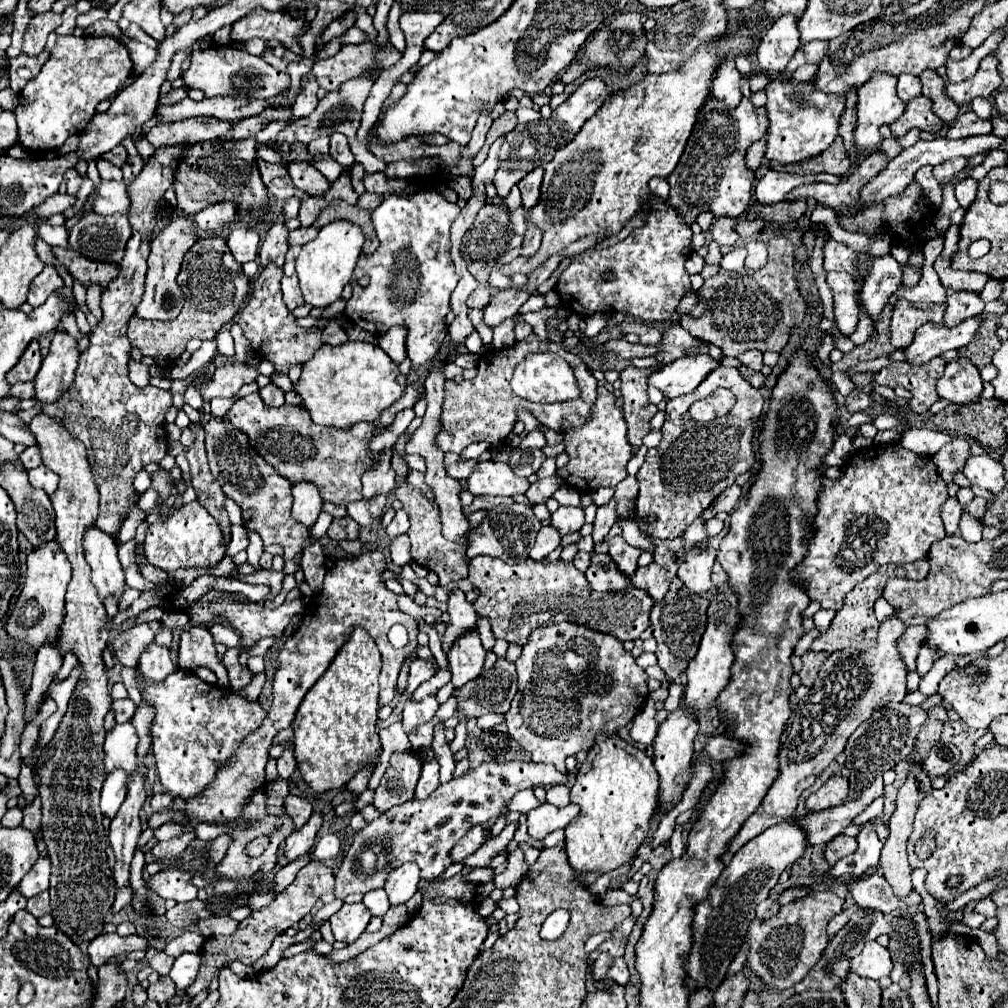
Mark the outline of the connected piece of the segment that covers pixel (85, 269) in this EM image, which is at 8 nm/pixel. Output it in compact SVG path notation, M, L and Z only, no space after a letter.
M52 246L52 252L56 256L56 260L68 270L68 274L78 280L80 284L84 284L86 288L90 284L98 284L102 290L108 288L108 284L120 274L120 264L104 264L104 262L96 262L90 258L84 258L82 254L70 250L70 248L58 248Z

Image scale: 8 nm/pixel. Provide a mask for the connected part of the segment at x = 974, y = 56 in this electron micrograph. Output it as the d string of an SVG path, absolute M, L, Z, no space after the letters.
M990 36L990 40L986 40L986 44L982 44L982 48L976 48L968 58L964 60L958 60L958 62L952 62L948 60L946 62L946 68L948 68L948 80L950 82L964 82L968 78L972 78L978 70L978 64L984 56L988 56L992 52L992 48L998 46L998 36Z

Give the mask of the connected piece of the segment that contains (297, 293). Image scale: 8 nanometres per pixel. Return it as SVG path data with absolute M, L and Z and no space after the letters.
M284 276L282 278L282 292L284 292L284 302L290 310L298 308L304 304L304 298L302 298L302 290L300 290L300 284L298 284L298 276Z

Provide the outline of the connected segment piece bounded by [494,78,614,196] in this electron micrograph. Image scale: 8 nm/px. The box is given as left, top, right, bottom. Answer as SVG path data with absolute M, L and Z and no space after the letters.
M592 78L592 80L586 80L566 102L562 102L556 110L552 110L550 120L540 118L536 122L518 124L512 132L512 144L510 144L510 134L508 134L506 144L502 146L502 152L500 152L498 172L494 176L494 186L498 188L498 194L506 196L510 192L510 188L514 184L518 184L528 172L532 172L534 168L538 168L544 162L550 162L554 152L564 148L570 140L574 140L574 136L580 132L584 122L588 118L592 118L602 108L604 100L608 100L610 96L614 96L610 86L600 78Z

